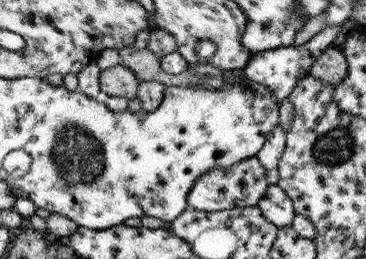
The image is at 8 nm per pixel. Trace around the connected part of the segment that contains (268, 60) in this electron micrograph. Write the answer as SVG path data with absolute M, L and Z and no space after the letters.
M340 25L324 26L315 36L298 47L292 44L291 46L251 53L243 68L246 81L253 86L269 87L277 101L287 98L298 78L307 76L311 63L319 56L319 53L329 46L333 46L334 38L340 27Z

